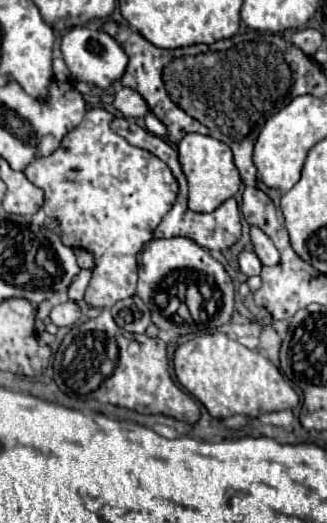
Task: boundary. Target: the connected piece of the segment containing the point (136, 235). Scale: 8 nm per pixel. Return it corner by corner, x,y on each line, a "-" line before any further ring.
89,108
83,122
71,130
59,144
59,148
45,156
35,158
23,172
25,176
45,192
43,210
49,218
59,222
59,236
71,248
85,248
95,258
93,278
85,290
85,302
95,308
111,308
115,302
131,298
137,290
137,254
147,242
153,240
153,232
171,210
177,196
177,180
169,166
155,154
131,146
123,136
111,130
113,114
105,108

